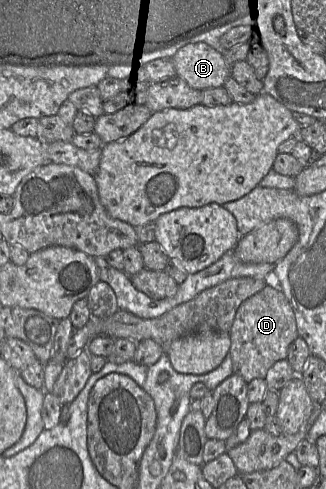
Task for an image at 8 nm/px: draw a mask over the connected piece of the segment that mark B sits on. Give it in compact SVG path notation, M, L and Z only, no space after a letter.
M206 43L182 47L172 61L177 77L198 91L221 88L231 76L225 57Z

